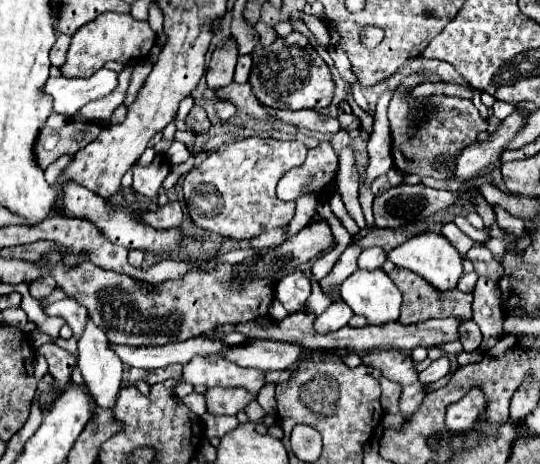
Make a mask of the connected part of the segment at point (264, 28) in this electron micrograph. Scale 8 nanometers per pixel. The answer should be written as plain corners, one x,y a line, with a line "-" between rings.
257,22
257,24
255,24
255,30
257,30
259,36
261,36
261,46
271,46
271,44
277,40
277,32
275,32
273,26
267,26
267,24
263,24
263,22

